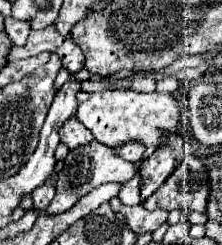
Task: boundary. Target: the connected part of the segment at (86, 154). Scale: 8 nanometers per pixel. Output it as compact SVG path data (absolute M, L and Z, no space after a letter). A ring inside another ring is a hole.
M90 141L82 147L76 147L64 159L64 167L58 173L58 181L56 181L56 197L52 199L46 213L62 213L62 211L70 209L82 195L86 195L94 187L98 187L102 183L110 183L110 181L126 183L134 177L134 173L136 173L134 163L120 159L118 149L114 149L114 147L106 147L98 141Z

